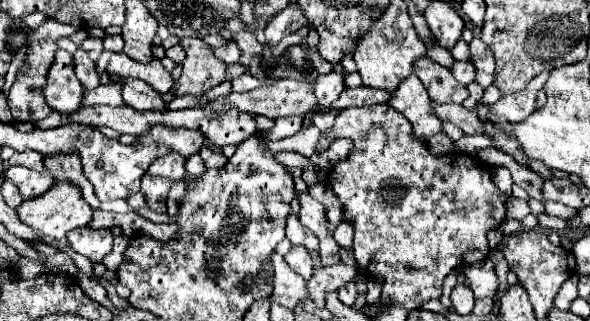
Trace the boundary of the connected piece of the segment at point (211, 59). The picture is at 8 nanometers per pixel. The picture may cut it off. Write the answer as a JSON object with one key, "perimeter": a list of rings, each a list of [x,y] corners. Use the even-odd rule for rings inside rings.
{"perimeter":[[[182,38],[180,46],[186,50],[186,60],[182,62],[180,78],[172,84],[176,96],[200,96],[226,80],[228,64],[216,58],[212,46],[202,38]]]}

